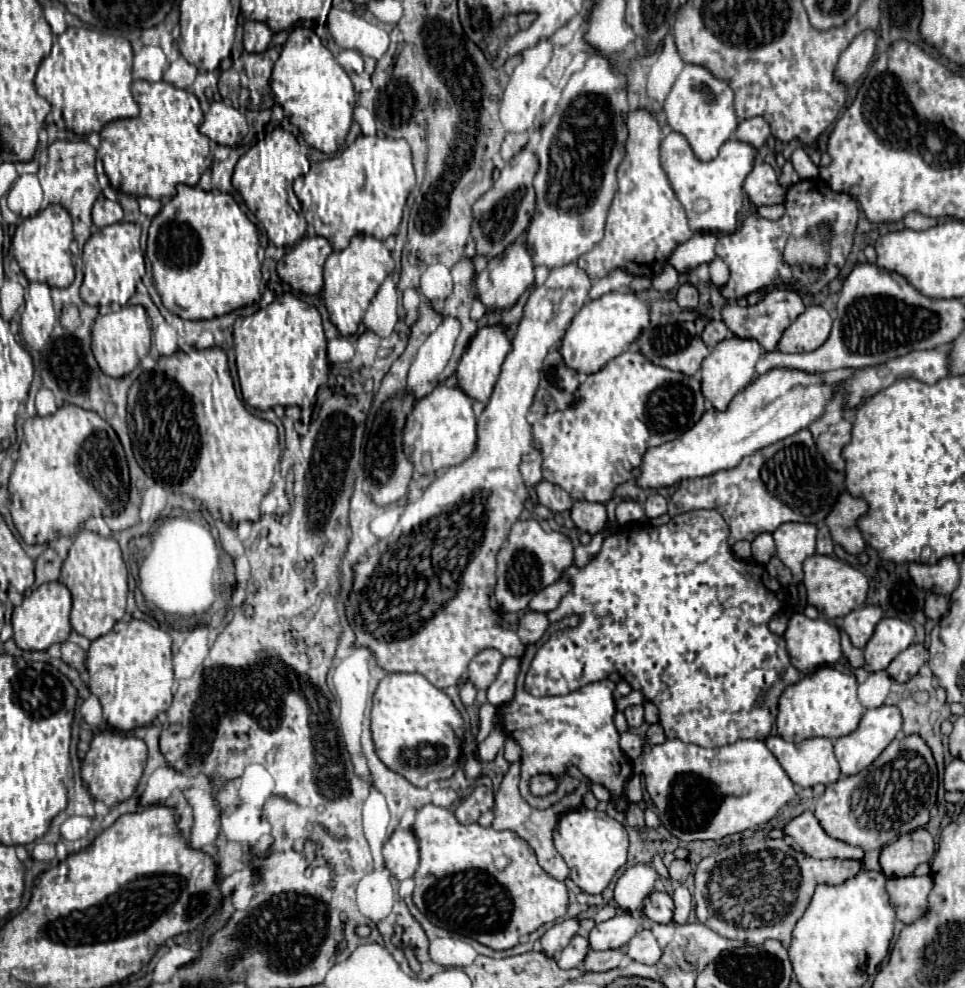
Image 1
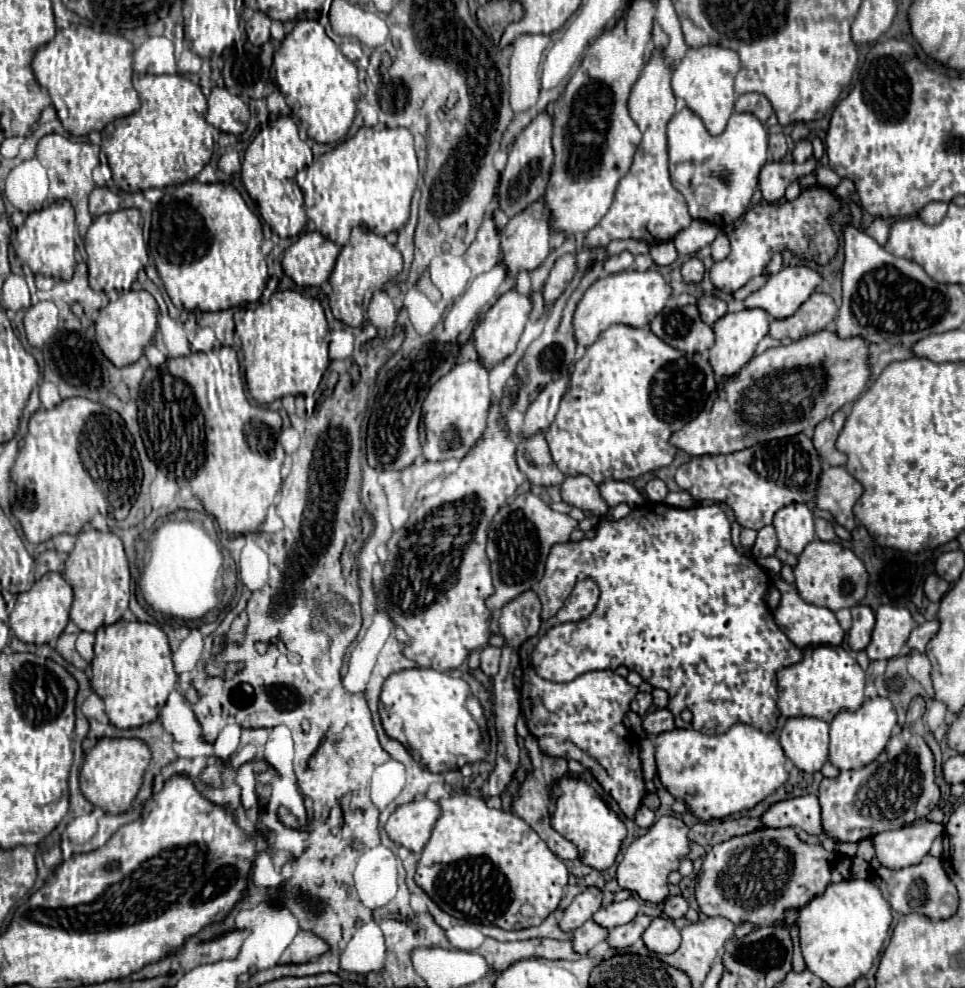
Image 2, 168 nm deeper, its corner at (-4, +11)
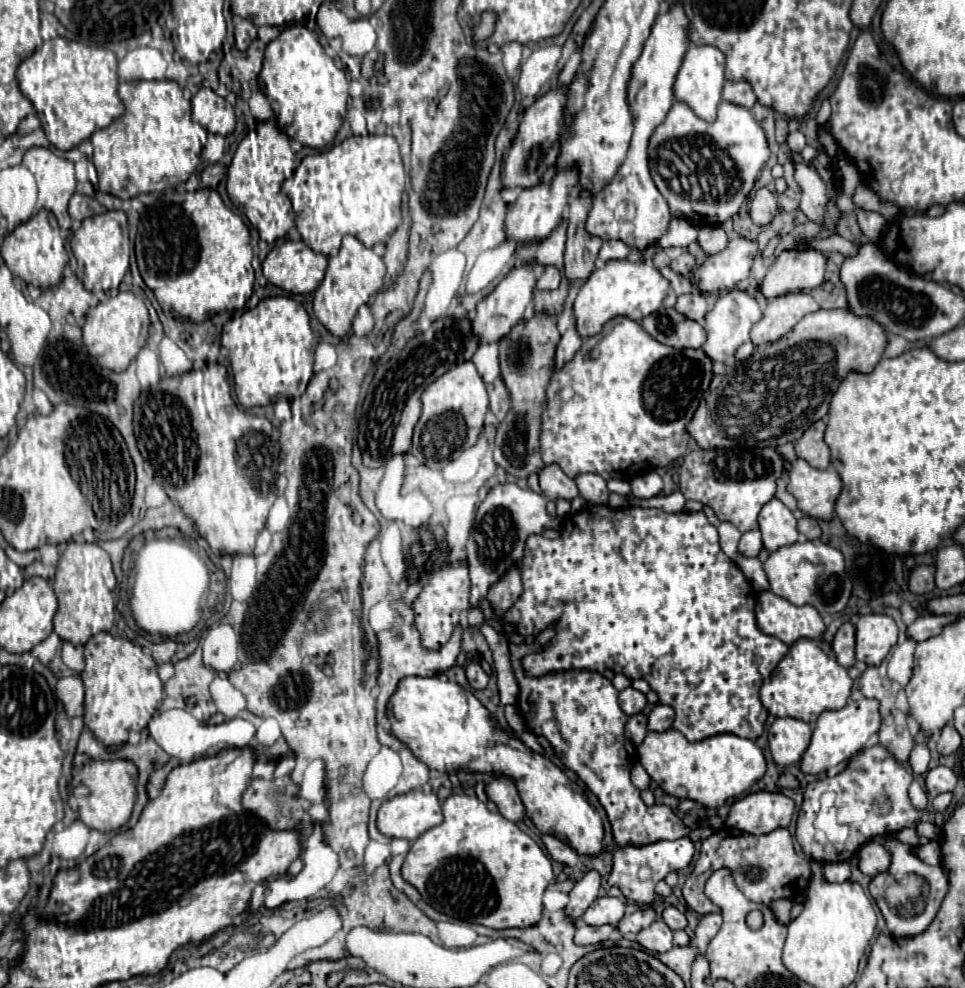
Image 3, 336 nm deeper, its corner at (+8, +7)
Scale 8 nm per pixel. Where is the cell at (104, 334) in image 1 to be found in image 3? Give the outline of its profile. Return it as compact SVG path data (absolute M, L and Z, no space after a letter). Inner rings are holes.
M119 292L117 296L97 304L87 312L87 322L83 326L83 344L87 352L97 362L101 362L101 366L113 372L123 372L129 366L129 362L137 356L139 348L145 344L147 330L149 330L149 312L145 302L133 292Z

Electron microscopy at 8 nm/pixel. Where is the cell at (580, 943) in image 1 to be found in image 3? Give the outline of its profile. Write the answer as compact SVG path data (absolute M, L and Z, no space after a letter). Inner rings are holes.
M581 924L581 926L577 928L577 932L575 932L575 942L577 942L579 946L601 944L601 942L605 942L613 932L615 932L615 926L609 926L609 924L607 924L607 926L599 926L599 928Z

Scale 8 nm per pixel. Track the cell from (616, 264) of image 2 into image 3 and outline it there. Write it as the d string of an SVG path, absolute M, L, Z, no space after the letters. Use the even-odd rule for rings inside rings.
M607 240L603 242L601 246L601 252L599 252L599 258L603 262L609 262L609 260L621 260L621 258L627 258L629 256L629 246L621 240Z

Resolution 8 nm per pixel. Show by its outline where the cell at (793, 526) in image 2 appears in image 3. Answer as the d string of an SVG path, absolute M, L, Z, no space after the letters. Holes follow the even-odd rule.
M777 498L763 506L759 514L759 530L763 534L763 546L769 552L779 550L781 546L795 544L799 540L797 520L793 512Z

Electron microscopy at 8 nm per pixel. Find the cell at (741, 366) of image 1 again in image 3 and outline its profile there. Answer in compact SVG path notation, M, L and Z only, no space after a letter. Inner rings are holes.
M731 290L723 296L719 296L719 300L715 302L715 306L707 312L705 316L705 332L707 332L707 340L701 346L701 350L705 350L705 354L709 354L709 358L713 362L725 362L727 358L735 356L737 348L749 340L749 330L751 326L761 318L761 308L757 304L757 300L753 296L749 296L747 292L741 290Z

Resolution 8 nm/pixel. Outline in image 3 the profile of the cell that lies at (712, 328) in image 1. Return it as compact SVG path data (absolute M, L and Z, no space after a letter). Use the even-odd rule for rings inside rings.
M681 294L677 298L675 308L689 320L697 322L697 320L705 318L705 314L707 314L707 300L703 296L695 296L695 294Z

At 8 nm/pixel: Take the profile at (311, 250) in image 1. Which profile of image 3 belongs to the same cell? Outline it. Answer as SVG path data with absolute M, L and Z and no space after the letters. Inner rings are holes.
M287 240L267 254L263 276L289 294L307 294L319 286L325 268L325 254L313 252L305 242Z

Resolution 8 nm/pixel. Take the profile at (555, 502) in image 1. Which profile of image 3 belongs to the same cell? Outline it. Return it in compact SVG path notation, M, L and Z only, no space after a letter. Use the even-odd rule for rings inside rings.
M531 316L527 322L517 324L505 338L499 340L501 376L511 394L511 410L501 422L495 436L495 464L515 478L529 478L543 470L539 456L539 432L541 432L541 402L551 378L551 364L559 332L551 316Z

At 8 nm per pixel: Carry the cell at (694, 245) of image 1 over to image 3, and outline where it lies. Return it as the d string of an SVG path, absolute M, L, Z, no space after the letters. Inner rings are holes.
M673 218L669 230L661 236L661 248L687 248L691 242L697 242L697 228L685 218Z

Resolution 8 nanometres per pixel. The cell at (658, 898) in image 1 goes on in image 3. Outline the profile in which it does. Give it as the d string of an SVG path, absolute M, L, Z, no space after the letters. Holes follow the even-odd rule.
M667 906L667 908L663 910L663 922L665 922L671 930L679 930L679 928L685 928L685 926L687 926L685 914L679 912L675 906Z

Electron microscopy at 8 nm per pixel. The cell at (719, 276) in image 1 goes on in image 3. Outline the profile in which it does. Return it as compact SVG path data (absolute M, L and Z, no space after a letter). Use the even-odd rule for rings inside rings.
M707 226L699 230L699 246L705 254L719 254L727 246L727 234L721 226Z

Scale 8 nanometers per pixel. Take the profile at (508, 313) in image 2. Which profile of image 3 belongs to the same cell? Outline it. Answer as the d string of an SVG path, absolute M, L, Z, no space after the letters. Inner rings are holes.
M525 264L525 266L511 270L497 284L497 288L477 304L477 312L475 312L475 318L471 320L471 326L473 326L473 334L477 334L477 338L481 338L481 344L499 342L505 334L509 334L509 330L513 330L513 326L517 326L523 320L525 310L531 304L533 290L535 290L533 268L535 268L533 264Z

